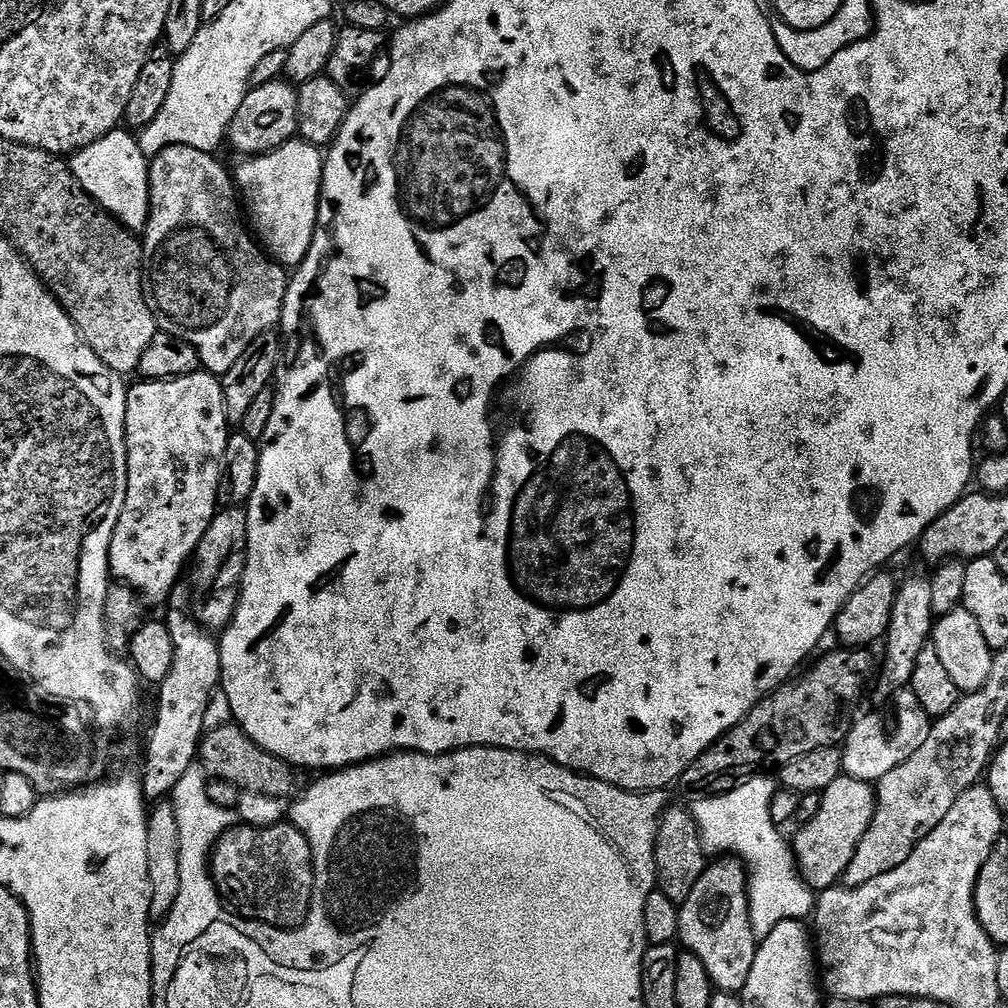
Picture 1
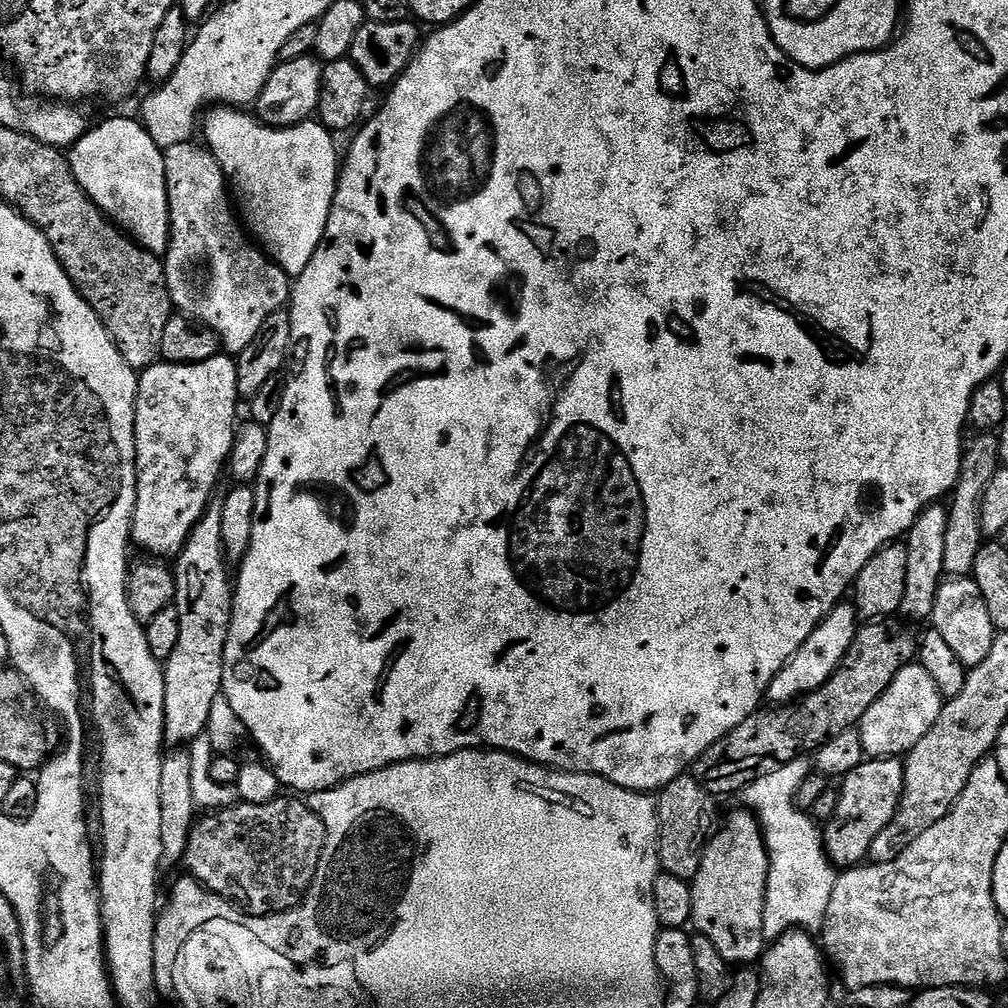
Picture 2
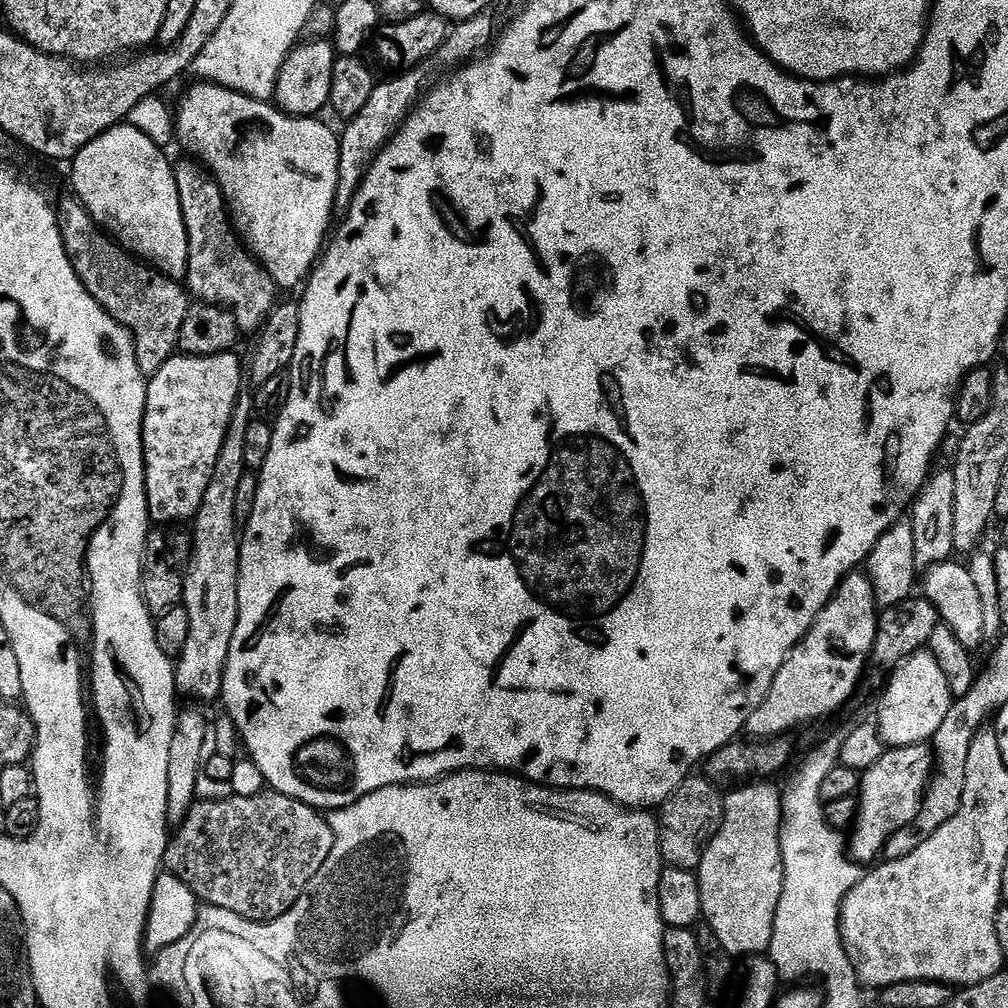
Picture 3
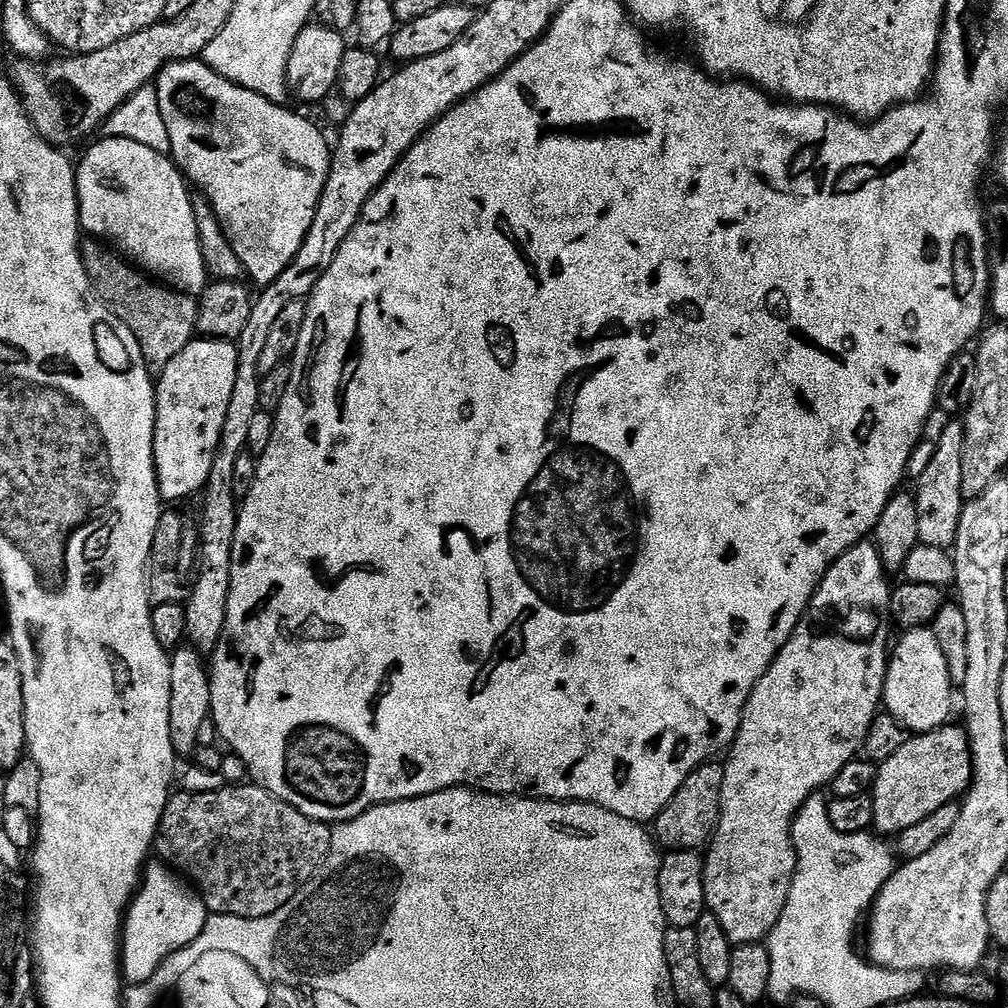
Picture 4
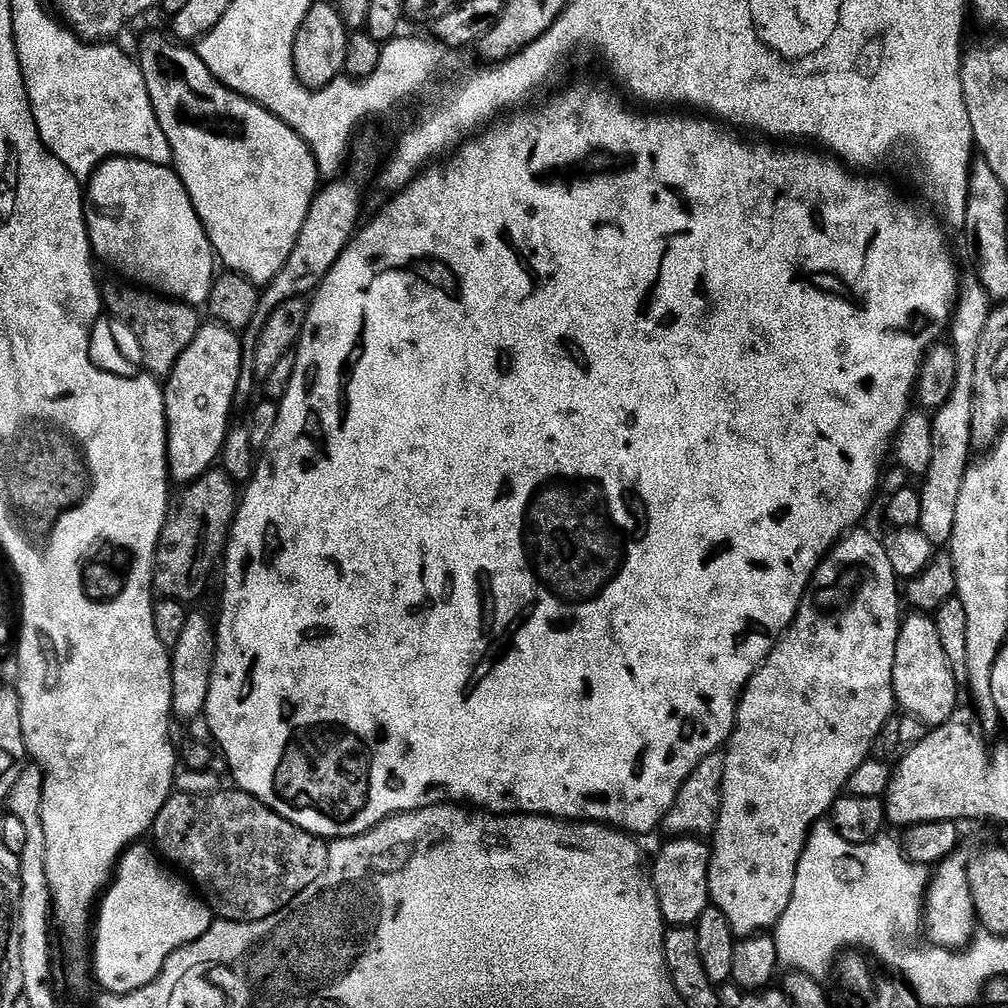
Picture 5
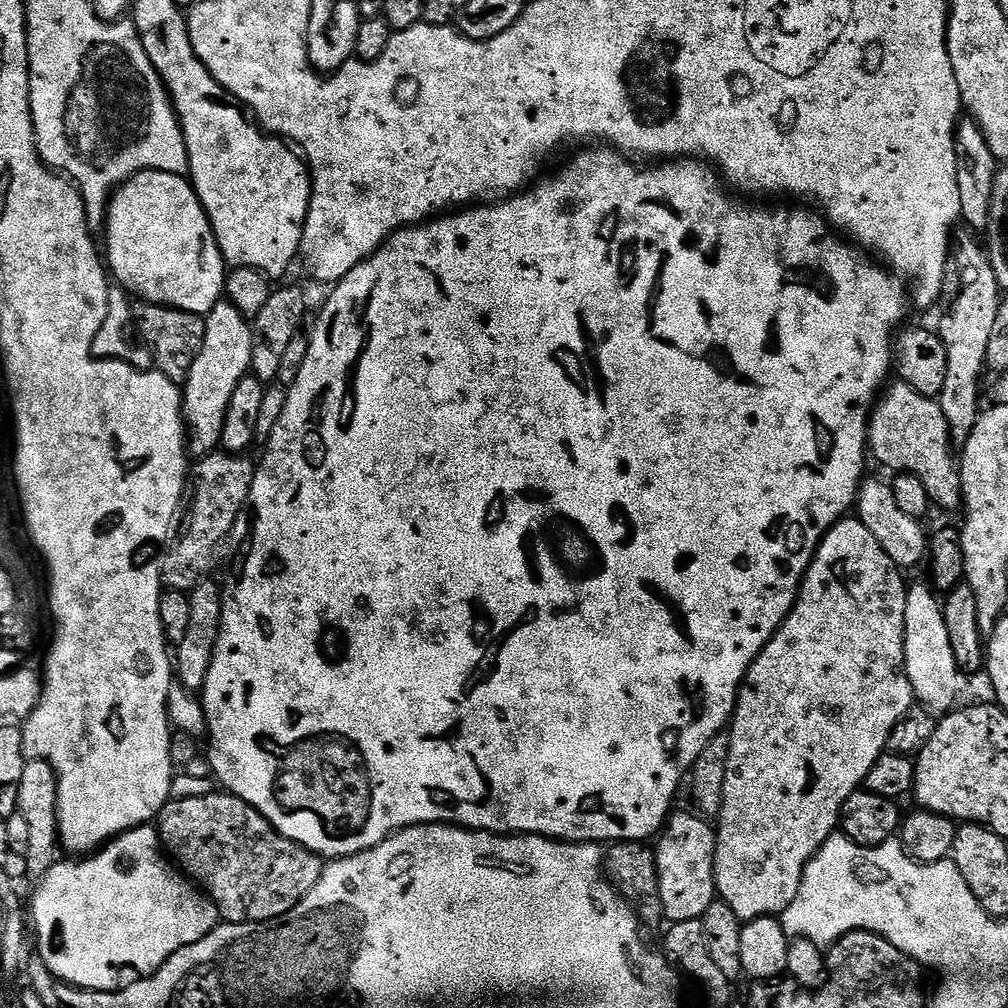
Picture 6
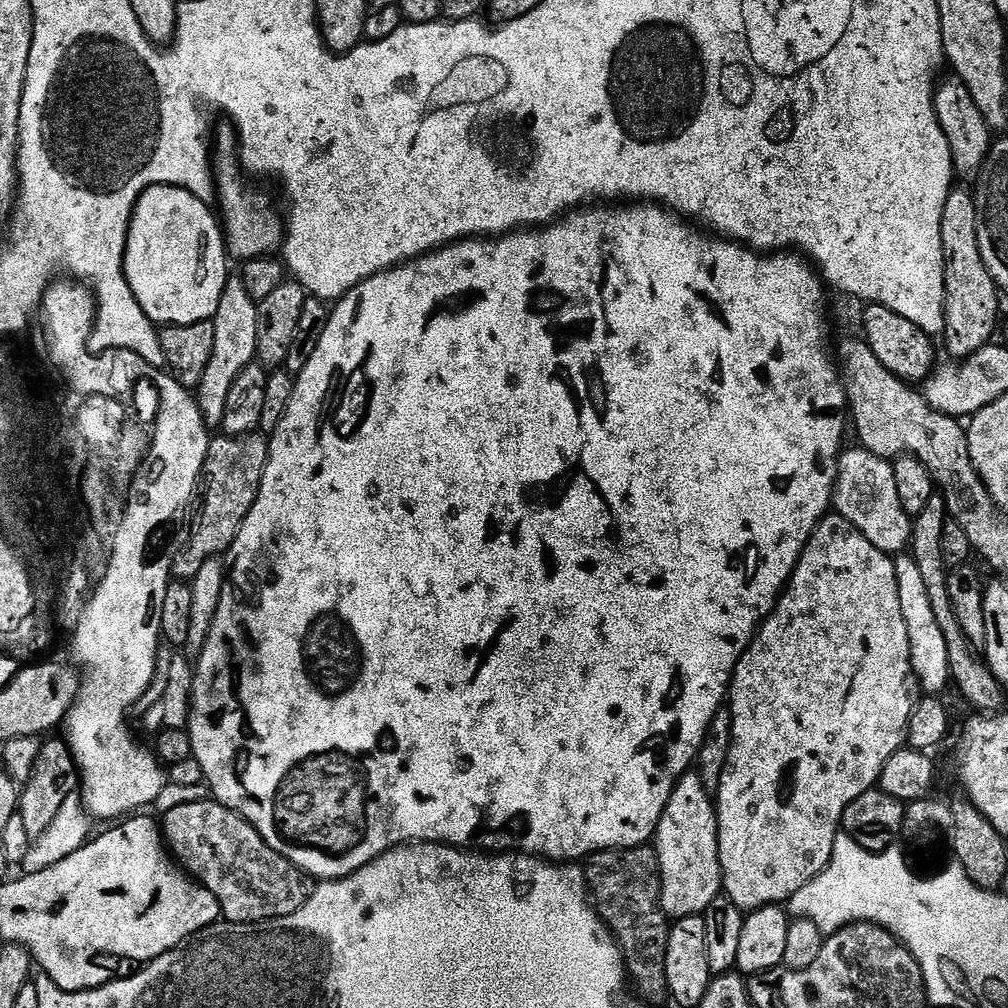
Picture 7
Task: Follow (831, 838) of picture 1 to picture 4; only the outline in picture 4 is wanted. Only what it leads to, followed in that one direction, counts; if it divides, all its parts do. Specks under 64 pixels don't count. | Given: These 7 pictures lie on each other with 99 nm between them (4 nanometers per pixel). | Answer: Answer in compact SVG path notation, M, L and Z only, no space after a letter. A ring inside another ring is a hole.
M949 722L933 732L909 735L902 750L879 764L870 795L874 802L872 822L881 837L892 838L910 830L910 826L918 826L934 810L959 801L968 791L972 782L972 751L967 731L957 724Z

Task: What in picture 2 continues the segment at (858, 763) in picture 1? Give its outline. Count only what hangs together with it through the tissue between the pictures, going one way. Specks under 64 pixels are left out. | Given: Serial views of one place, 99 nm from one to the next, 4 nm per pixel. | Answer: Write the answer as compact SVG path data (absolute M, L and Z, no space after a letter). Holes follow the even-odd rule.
M919 662L900 668L894 682L890 682L878 702L874 702L874 706L870 706L870 710L866 710L866 714L860 719L858 731L865 757L900 758L911 752L914 746L918 746L918 742L922 742L922 738L926 738L934 722L938 722L945 703L938 686L934 686L934 678L926 674Z

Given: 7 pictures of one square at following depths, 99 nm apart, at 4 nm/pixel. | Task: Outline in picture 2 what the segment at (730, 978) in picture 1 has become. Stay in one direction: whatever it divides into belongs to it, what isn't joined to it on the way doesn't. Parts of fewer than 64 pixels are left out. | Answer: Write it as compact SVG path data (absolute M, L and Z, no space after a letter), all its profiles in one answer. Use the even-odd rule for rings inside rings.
M739 811L708 841L702 866L698 866L698 874L690 882L694 898L691 923L697 933L714 944L724 962L748 966L753 963L751 960L759 961L766 951L764 907L768 889L768 846L760 821L751 811Z

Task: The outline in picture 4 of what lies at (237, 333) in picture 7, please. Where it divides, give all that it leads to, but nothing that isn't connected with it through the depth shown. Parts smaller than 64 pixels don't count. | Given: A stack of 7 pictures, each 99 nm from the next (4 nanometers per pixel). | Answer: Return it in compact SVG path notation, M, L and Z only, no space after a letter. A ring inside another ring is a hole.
M194 338L174 358L170 358L170 366L158 374L155 381L156 386L156 421L154 422L154 466L156 467L156 481L160 491L161 501L168 500L188 500L192 495L203 493L205 486L210 478L210 470L214 466L216 451L222 438L222 426L226 426L226 410L230 406L230 394L234 390L234 378L238 374L238 350L235 343L230 340L209 340L207 338Z

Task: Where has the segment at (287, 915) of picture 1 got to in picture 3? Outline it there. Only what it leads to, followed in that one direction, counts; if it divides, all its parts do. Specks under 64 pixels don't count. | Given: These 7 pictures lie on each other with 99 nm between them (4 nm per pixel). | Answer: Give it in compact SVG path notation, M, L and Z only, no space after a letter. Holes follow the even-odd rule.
M271 790L260 791L252 797L229 794L220 797L218 800L197 799L189 808L184 819L179 821L177 828L180 829L177 832L175 829L174 835L169 839L168 849L164 851L164 868L171 872L173 876L177 876L182 882L186 882L186 886L190 886L190 890L196 896L197 901L203 902L207 907L230 910L230 914L238 914L243 920L257 922L277 920L303 894L304 887L316 877L322 862L326 862L326 858L332 849L332 831L327 819L317 809L310 807L306 802L295 800L286 794Z

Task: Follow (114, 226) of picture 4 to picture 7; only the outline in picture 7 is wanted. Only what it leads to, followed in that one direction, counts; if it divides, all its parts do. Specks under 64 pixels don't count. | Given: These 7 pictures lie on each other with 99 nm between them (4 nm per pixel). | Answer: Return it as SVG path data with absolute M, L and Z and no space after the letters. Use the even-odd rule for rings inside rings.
M155 184L138 198L124 247L124 276L130 282L134 298L138 298L138 306L142 306L153 324L190 326L194 322L212 320L218 310L218 302L222 302L222 290L230 275L228 260L230 253L217 213L190 194L190 190L169 184Z

